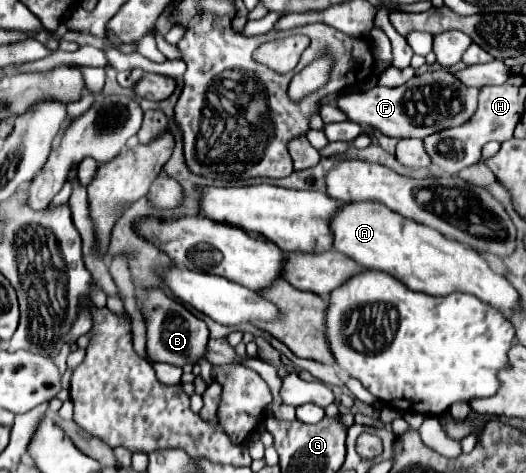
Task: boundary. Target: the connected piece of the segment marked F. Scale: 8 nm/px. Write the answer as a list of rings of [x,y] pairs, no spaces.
[[[433,70],[411,78],[397,88],[375,86],[367,92],[339,94],[335,98],[337,108],[355,124],[367,124],[393,138],[425,138],[433,132],[463,124],[477,110],[479,88],[469,88],[459,82],[451,72]]]

